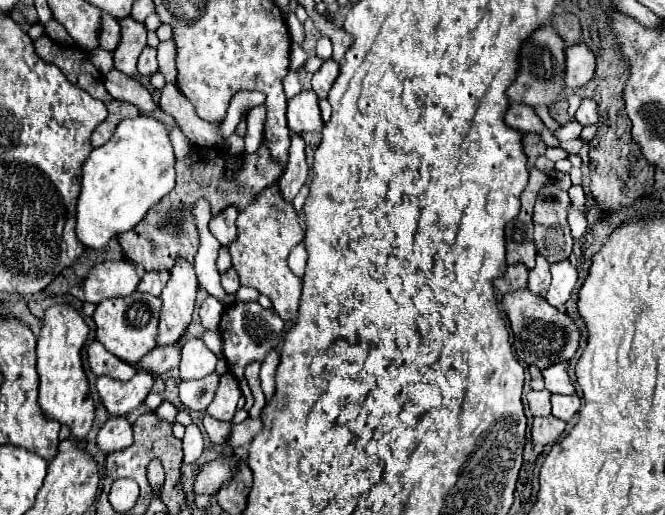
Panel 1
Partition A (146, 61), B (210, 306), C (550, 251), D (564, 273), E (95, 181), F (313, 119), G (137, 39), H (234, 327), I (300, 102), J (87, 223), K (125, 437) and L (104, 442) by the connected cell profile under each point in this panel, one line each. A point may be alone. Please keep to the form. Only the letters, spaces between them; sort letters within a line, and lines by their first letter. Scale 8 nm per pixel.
A
B
C
D
E J
F I
G
H
K L

